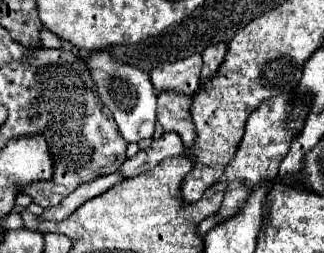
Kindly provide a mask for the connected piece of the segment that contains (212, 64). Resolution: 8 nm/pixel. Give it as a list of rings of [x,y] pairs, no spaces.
[[[217,43],[213,47],[207,47],[207,51],[203,51],[203,71],[201,71],[201,85],[207,83],[215,71],[219,69],[219,65],[223,63],[223,57],[227,53],[227,45]]]

